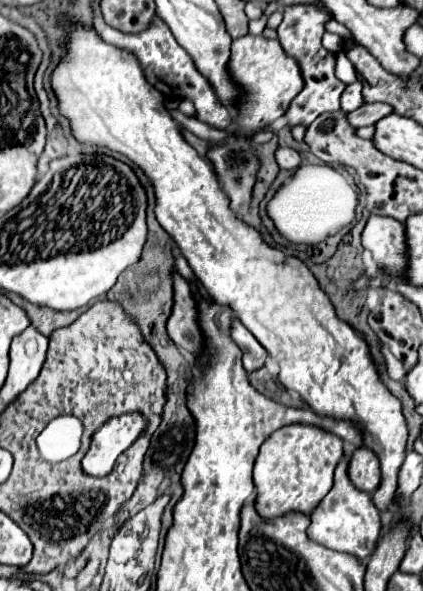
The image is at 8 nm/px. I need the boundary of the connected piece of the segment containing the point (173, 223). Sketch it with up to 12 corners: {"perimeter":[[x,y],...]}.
{"perimeter":[[69,25],[51,75],[79,141],[129,157],[217,305],[395,505],[407,427],[301,259],[229,207],[137,59]]}

